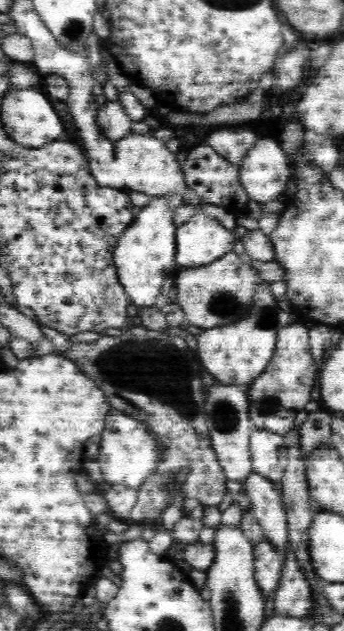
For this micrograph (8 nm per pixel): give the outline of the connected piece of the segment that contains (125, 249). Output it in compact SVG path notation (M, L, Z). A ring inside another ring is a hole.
M178 192L154 197L148 205L136 211L134 221L122 232L113 251L114 268L119 283L131 303L140 307L157 305L161 289L167 278L176 271L176 238L178 225L174 222L174 211L184 203Z

